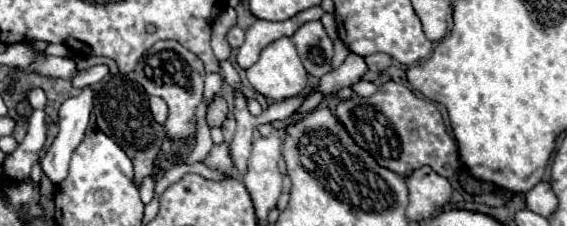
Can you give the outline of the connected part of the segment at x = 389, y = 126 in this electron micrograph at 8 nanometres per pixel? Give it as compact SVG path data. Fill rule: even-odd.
M387 81L371 97L353 95L337 105L335 115L347 127L349 135L359 147L369 151L381 167L387 167L401 177L409 175L413 169L431 165L439 175L449 179L459 167L457 145L447 133L435 103L415 95L401 83Z

